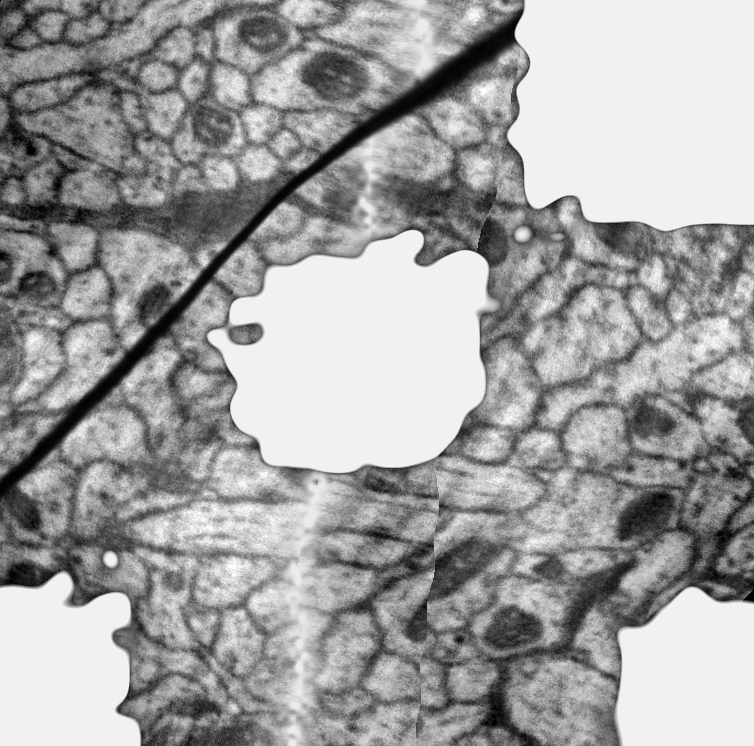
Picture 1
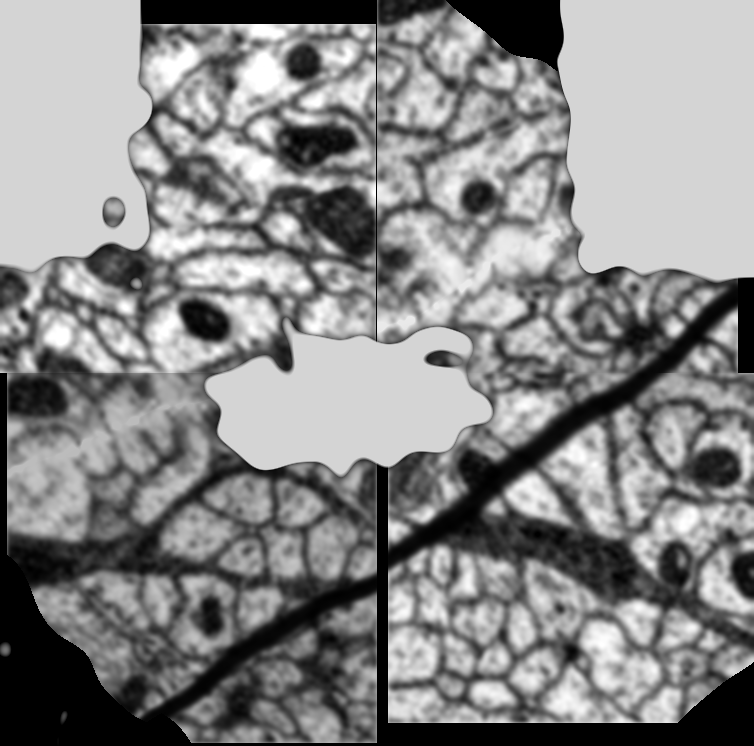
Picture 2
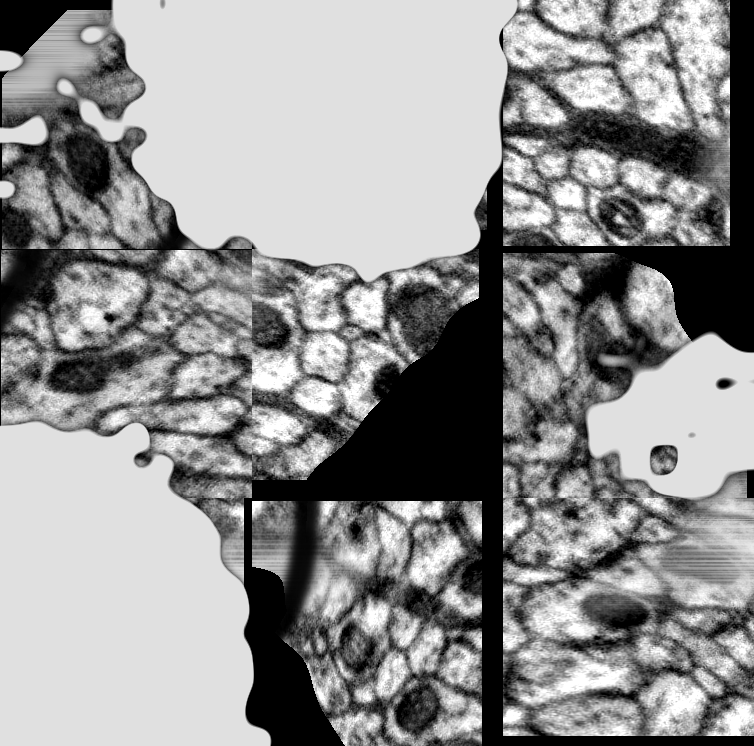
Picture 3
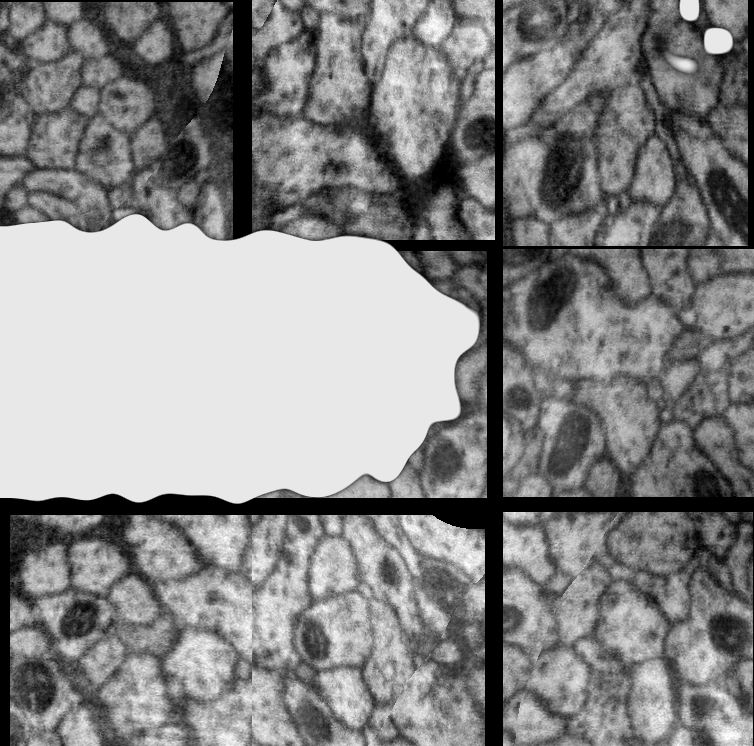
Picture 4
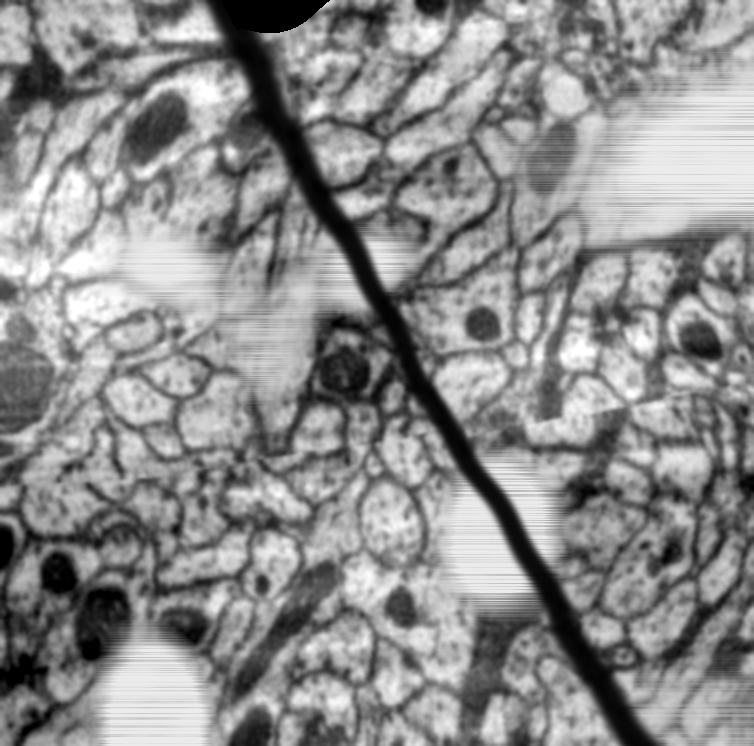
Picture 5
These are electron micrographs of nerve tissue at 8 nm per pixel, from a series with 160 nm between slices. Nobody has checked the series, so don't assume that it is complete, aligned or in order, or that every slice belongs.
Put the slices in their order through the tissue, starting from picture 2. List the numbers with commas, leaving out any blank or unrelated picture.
2, 5, 1, 3, 4

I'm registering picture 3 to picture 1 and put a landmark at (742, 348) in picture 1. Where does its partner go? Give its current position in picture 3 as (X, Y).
(79, 240)

